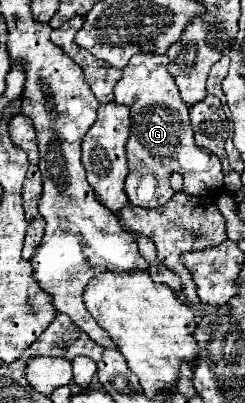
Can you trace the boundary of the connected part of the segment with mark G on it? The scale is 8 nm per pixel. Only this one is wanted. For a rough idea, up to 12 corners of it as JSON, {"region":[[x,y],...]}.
{"region":[[137,54],[115,100],[131,108],[125,194],[159,208],[223,190],[195,146],[167,56]]}

